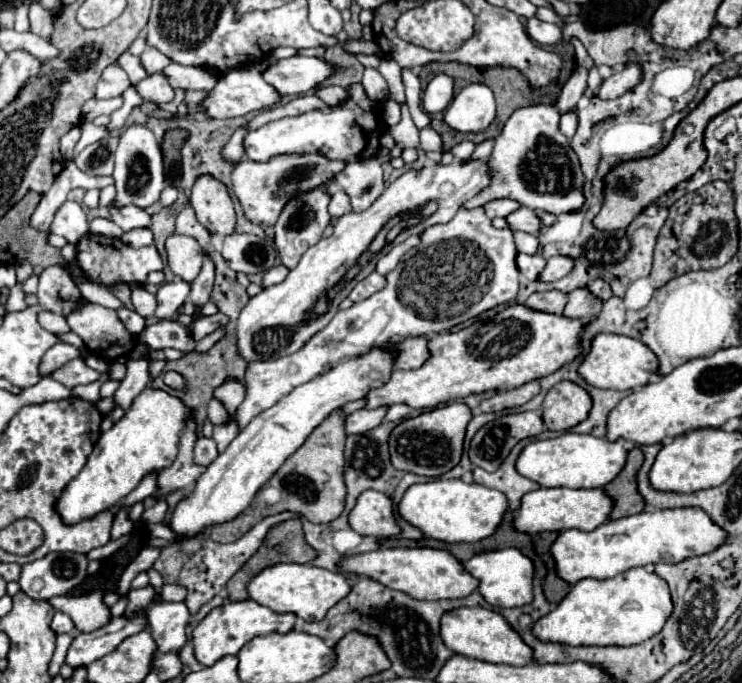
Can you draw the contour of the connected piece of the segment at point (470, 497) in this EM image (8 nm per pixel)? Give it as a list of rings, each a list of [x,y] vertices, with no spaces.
[[[433,479],[427,483],[415,483],[405,491],[399,503],[399,513],[405,521],[419,527],[427,537],[447,543],[477,543],[491,537],[501,525],[507,509],[507,497],[501,491],[479,483],[465,483],[463,479]]]

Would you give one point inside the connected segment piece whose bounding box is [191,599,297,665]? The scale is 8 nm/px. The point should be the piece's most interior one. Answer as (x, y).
(226, 629)

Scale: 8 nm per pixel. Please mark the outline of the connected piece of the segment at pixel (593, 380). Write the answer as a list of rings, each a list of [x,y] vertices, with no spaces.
[[[599,333],[591,345],[589,355],[583,359],[579,367],[579,375],[585,379],[585,383],[601,389],[617,389],[617,391],[629,391],[635,387],[643,387],[649,383],[649,375],[653,375],[659,369],[657,355],[641,341],[625,335],[613,335],[613,333]]]

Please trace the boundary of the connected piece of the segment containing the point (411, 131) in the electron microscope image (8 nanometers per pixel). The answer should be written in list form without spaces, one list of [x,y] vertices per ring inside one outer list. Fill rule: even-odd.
[[[401,103],[401,121],[395,127],[391,127],[389,133],[397,141],[397,147],[391,149],[391,157],[399,157],[401,149],[405,149],[405,147],[417,147],[419,145],[419,129],[415,127],[405,103]]]

